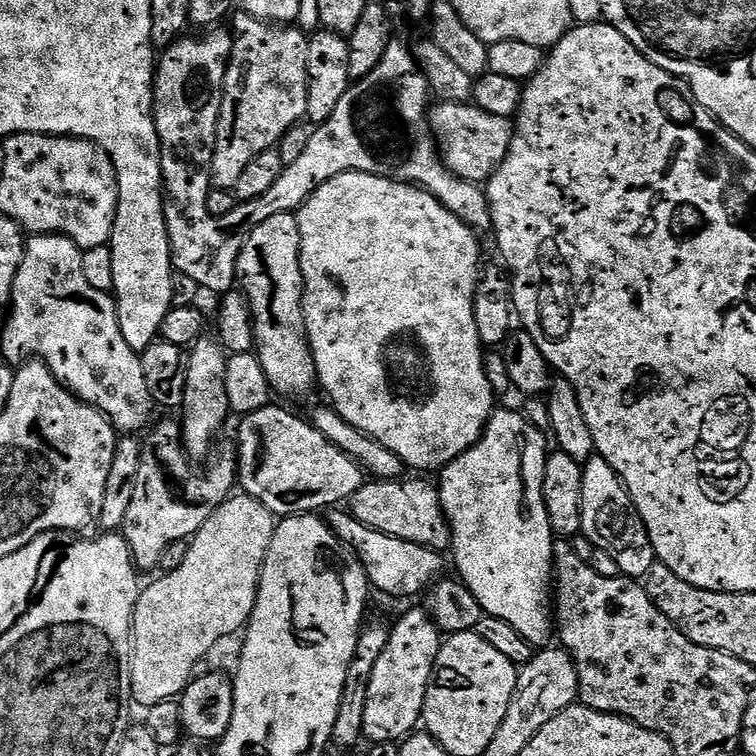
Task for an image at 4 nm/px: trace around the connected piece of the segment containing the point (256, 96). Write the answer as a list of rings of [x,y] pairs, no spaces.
[[[243,10],[237,11],[231,20],[230,28],[235,36],[232,42],[232,57],[228,59],[228,69],[224,79],[220,111],[216,113],[216,135],[210,144],[212,147],[210,184],[214,188],[235,189],[238,178],[245,172],[246,166],[253,158],[258,158],[262,150],[277,147],[280,139],[306,117],[308,36],[305,29],[299,26],[270,24]]]

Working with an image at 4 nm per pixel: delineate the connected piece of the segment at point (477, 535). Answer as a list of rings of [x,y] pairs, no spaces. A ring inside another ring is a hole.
[[[502,408],[493,411],[480,441],[454,458],[454,462],[447,464],[439,473],[442,510],[452,531],[450,560],[452,556],[460,571],[459,579],[468,587],[470,594],[474,594],[483,612],[502,618],[502,622],[510,622],[510,626],[514,626],[528,644],[548,646],[554,640],[554,537],[546,514],[542,482],[550,455],[550,440],[522,413]]]

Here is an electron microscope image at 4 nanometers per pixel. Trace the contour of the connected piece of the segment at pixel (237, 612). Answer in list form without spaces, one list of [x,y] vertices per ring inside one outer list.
[[[233,494],[228,501],[213,507],[212,517],[191,537],[185,562],[173,572],[164,572],[152,585],[141,591],[132,615],[132,657],[130,682],[132,698],[137,705],[151,706],[158,702],[176,700],[194,679],[200,659],[219,640],[232,636],[248,623],[254,610],[260,571],[274,538],[278,520],[262,502],[247,494]]]

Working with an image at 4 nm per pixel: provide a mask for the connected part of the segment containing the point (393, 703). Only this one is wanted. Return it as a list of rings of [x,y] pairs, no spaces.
[[[423,607],[410,609],[396,625],[391,625],[390,642],[386,642],[386,650],[382,650],[374,665],[370,690],[366,690],[366,714],[362,717],[365,741],[390,744],[403,741],[417,731],[441,643],[440,627]]]

